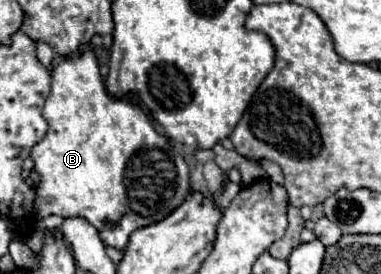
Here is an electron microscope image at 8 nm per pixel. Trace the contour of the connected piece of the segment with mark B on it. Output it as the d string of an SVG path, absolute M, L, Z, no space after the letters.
M86 51L74 59L66 57L54 67L52 89L42 115L50 129L44 141L34 145L30 153L36 163L34 169L40 177L40 187L34 199L34 211L38 217L48 217L52 213L60 217L84 217L96 227L104 245L124 251L132 231L162 221L184 203L190 191L190 171L186 161L172 149L166 137L156 133L146 113L138 105L128 99L112 99L106 93L92 51Z

